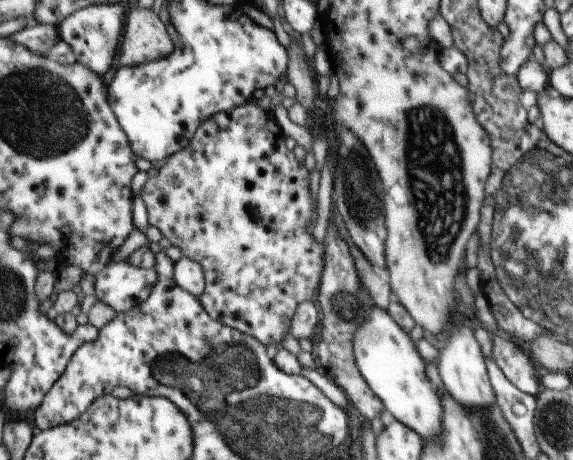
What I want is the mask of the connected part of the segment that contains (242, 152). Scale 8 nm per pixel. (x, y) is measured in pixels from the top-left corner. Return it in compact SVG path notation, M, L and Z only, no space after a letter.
M252 100L230 111L212 115L208 118L208 124L204 124L204 128L200 128L200 132L195 133L196 140L191 140L186 148L181 148L174 155L170 155L168 160L164 160L164 164L158 169L158 174L149 179L142 188L141 197L147 208L148 223L155 226L172 246L178 246L182 257L188 257L200 265L204 281L203 291L199 294L200 300L204 300L204 308L208 308L207 315L212 316L212 320L220 320L222 324L236 328L238 332L255 337L265 348L270 344L280 344L289 330L291 316L296 307L306 301L313 302L313 296L316 296L316 291L320 288L324 272L323 253L326 252L326 248L322 247L322 242L318 244L312 234L317 208L314 198L308 192L308 170L294 158L290 150L286 150L282 130L272 114L255 106L255 101Z

